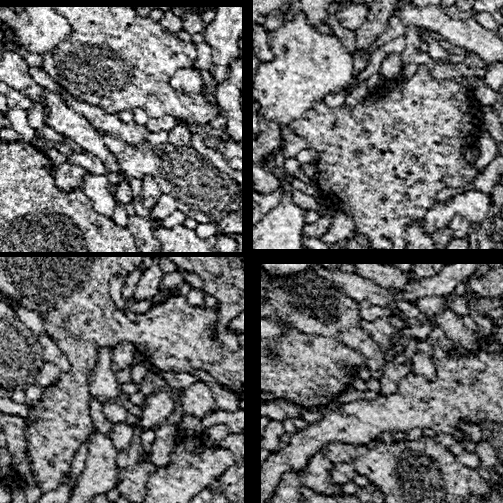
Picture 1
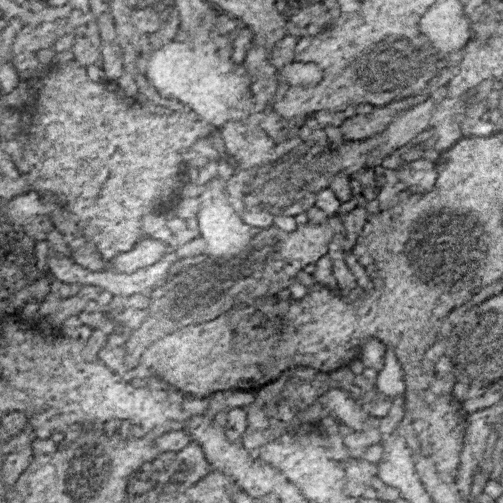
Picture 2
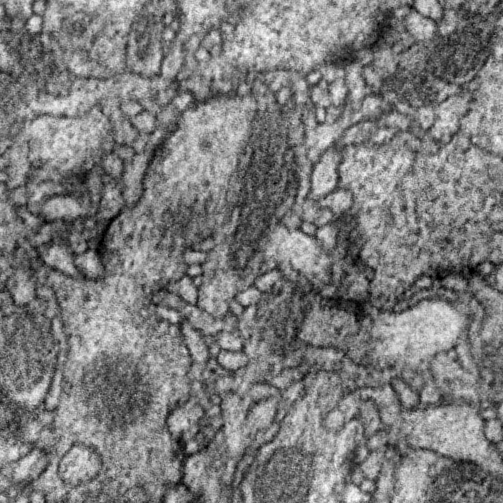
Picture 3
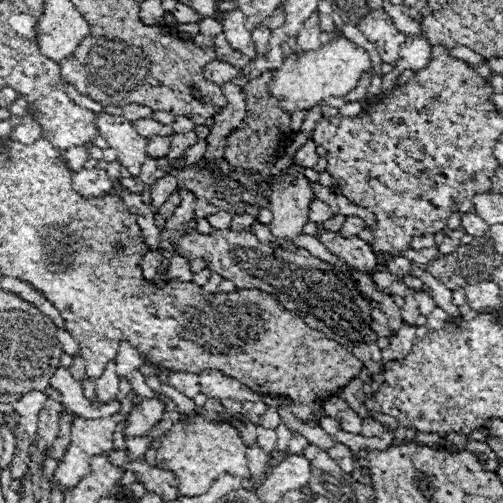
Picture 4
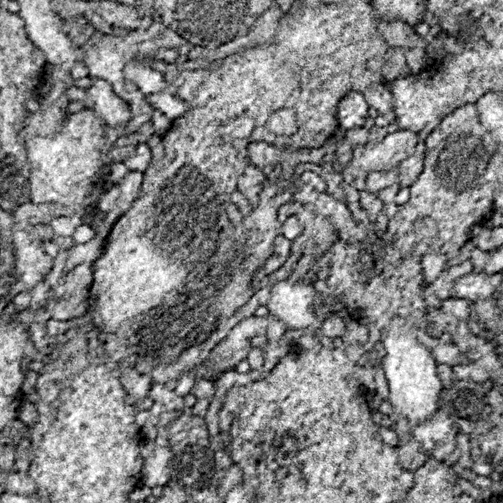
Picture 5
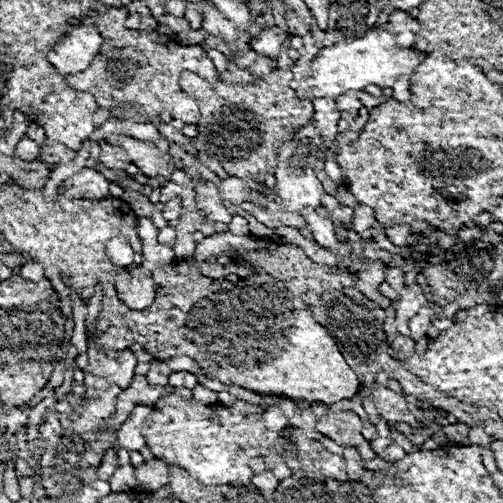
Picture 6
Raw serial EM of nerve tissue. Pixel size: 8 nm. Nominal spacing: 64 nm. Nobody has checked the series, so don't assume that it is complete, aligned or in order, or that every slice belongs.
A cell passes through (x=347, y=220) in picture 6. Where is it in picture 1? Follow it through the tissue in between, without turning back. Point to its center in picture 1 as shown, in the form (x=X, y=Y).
(x=307, y=202)

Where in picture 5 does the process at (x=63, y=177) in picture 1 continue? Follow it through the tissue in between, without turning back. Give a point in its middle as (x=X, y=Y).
(x=351, y=111)

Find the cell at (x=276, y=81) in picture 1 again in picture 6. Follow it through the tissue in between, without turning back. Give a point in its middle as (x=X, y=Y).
(x=375, y=60)

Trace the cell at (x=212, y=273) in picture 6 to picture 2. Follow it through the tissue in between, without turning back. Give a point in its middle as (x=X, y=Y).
(x=323, y=276)

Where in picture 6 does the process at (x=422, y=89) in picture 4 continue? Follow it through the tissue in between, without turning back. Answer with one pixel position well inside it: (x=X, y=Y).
(x=455, y=151)

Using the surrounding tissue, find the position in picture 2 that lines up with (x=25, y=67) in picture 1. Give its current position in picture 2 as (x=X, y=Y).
(x=467, y=61)

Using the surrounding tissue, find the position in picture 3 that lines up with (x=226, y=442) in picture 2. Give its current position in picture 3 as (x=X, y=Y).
(x=134, y=99)

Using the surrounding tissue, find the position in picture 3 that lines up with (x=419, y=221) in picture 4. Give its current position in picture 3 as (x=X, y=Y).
(x=391, y=155)

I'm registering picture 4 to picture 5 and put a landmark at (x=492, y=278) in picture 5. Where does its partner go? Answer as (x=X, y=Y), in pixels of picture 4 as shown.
(x=225, y=11)

